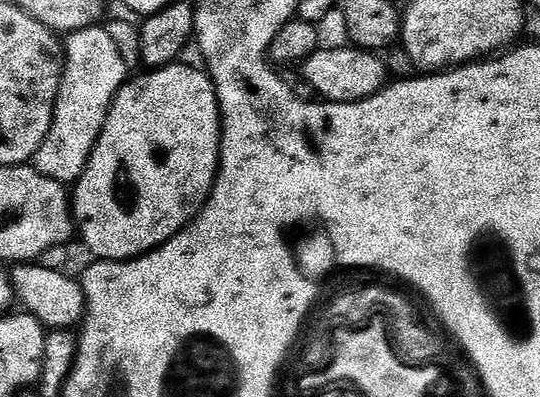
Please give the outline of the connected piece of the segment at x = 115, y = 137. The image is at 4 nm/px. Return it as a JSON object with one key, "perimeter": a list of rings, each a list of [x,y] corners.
{"perimeter":[[[175,63],[166,65],[162,69],[151,69],[143,72],[143,77],[131,76],[127,80],[112,103],[110,114],[104,123],[104,131],[88,159],[88,167],[84,171],[84,175],[80,175],[80,179],[75,181],[72,186],[72,208],[76,233],[80,241],[82,237],[87,251],[92,255],[91,258],[100,261],[132,261],[135,257],[142,257],[154,249],[159,249],[162,244],[171,241],[179,231],[195,220],[202,206],[210,198],[210,193],[214,189],[214,180],[218,178],[218,167],[222,155],[222,112],[218,110],[216,87],[209,72],[182,64]]]}

